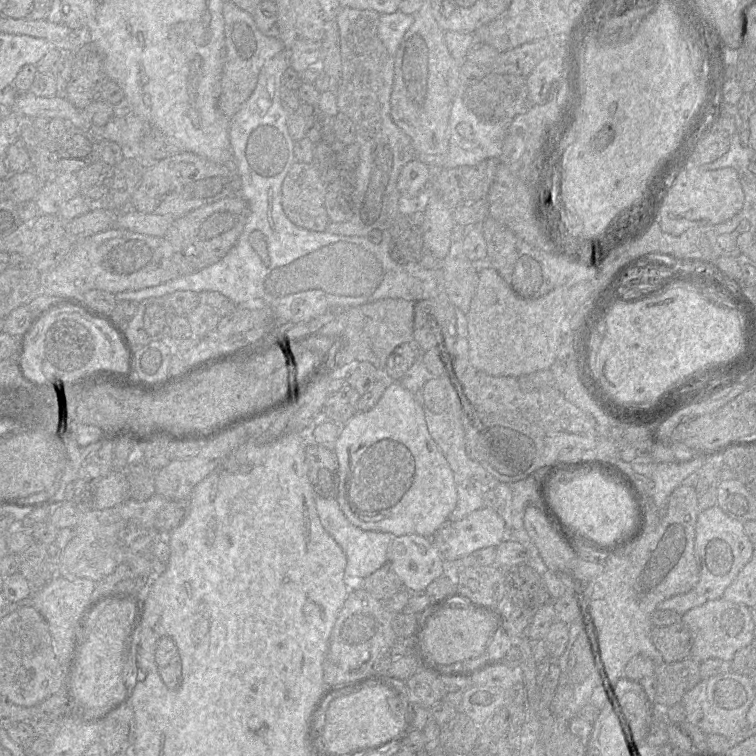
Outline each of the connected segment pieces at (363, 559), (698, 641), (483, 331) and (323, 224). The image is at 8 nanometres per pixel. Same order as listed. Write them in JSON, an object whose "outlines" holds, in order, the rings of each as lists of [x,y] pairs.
{"outlines":[[[[315,494],[316,510],[324,529],[337,542],[346,555],[345,577],[363,580],[388,562],[388,547],[394,536],[381,531],[363,530],[346,518],[336,499],[325,499]]],[[[722,597],[690,609],[681,616],[681,622],[687,626],[693,637],[690,657],[698,662],[709,658],[731,661],[738,650],[749,646],[755,638],[751,609]]],[[[482,264],[478,286],[466,314],[470,365],[495,377],[519,377],[550,369],[562,342],[567,289],[555,288],[539,298],[523,299],[493,267]]],[[[296,161],[282,183],[282,207],[289,220],[307,230],[323,232],[330,223],[325,208],[327,190],[321,180],[321,172],[312,164]]]]}

